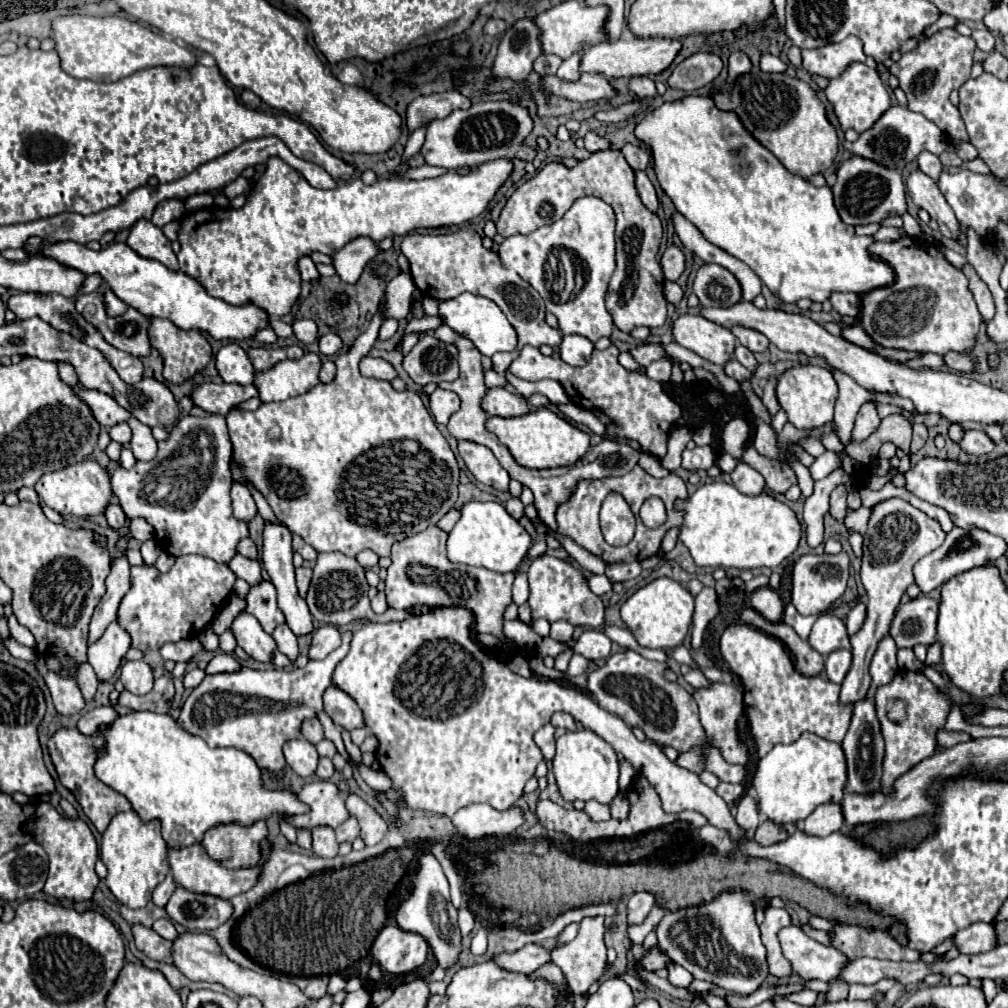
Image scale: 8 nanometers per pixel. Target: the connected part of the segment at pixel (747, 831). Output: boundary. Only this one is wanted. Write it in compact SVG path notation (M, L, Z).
M746 792L738 804L736 804L736 816L734 816L736 824L744 830L744 836L750 840L754 838L756 826L760 822L760 812L756 812L756 798L752 792Z

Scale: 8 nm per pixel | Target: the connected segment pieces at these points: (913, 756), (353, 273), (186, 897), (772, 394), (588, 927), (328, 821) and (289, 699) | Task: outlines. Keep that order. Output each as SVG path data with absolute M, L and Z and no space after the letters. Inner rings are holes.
M898 670L896 676L884 684L878 686L876 696L874 696L874 706L876 706L876 716L882 726L882 736L884 736L884 776L882 782L888 784L892 776L900 776L900 772L908 772L908 768L916 766L920 760L928 758L936 750L936 734L938 730L944 728L946 718L950 714L950 698L936 688L922 672L910 672L910 670ZM894 698L900 698L908 706L908 718L902 724L894 724L886 718L886 712L890 708L890 702Z
M360 236L352 242L348 242L346 246L342 246L336 254L334 254L334 268L338 272L338 276L348 282L348 284L354 284L364 266L380 252L378 244L368 238L368 236Z
M178 886L166 904L168 916L188 930L214 930L224 924L234 908L230 900L210 896L210 894L194 894L182 886Z
M770 378L764 388L764 396L762 396L762 402L770 410L770 414L776 414L780 410L780 404L776 398L776 384L778 384L778 378Z
M584 918L582 920L582 930L578 932L578 936L562 946L556 946L552 950L552 960L554 964L564 972L564 976L568 978L568 984L572 988L572 992L576 994L584 994L588 992L588 988L604 974L606 970L606 946L604 946L604 918Z
M330 780L310 782L300 790L300 800L310 806L310 812L304 816L292 816L290 824L296 828L316 828L316 826L340 826L350 814L346 810L348 792L340 792L338 786Z
M342 632L342 646L332 650L324 660L310 660L304 668L294 670L252 670L242 668L234 674L206 676L198 688L192 690L182 706L178 724L204 738L210 748L238 748L248 752L260 768L282 774L286 760L282 746L286 740L300 738L300 724L322 710L322 694L332 684L336 664L350 650L352 632Z

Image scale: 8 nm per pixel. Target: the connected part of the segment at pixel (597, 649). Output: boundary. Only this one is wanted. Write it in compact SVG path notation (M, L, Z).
M584 630L582 636L574 644L574 652L584 656L586 660L604 660L610 656L610 638L600 630Z

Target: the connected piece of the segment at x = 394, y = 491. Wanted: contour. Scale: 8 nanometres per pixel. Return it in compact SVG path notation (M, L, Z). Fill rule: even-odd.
M376 314L370 322L370 326L354 340L352 348L350 350L344 350L344 352L338 352L334 364L336 364L336 376L332 382L328 384L322 384L318 382L308 394L302 394L302 396L296 396L296 398L288 398L284 402L270 402L270 404L260 404L256 410L240 410L240 408L232 408L230 414L226 416L226 422L228 422L228 430L230 430L230 438L234 442L234 450L232 450L232 480L234 482L240 482L240 484L248 484L252 482L252 486L262 492L262 496L268 500L268 504L272 506L276 518L288 526L290 532L294 534L300 534L310 546L314 546L316 552L342 552L346 556L356 556L358 552L362 550L372 550L376 552L378 556L390 556L390 548L394 542L398 540L404 540L408 536L414 536L422 530L426 530L428 526L436 524L456 502L458 498L458 474L460 474L460 468L456 464L456 458L448 446L448 442L444 440L444 436L440 434L440 430L436 428L436 422L432 420L432 416L428 414L428 410L424 408L424 402L420 400L420 396L416 392L410 392L410 390L404 390L404 392L398 392L390 386L390 382L384 382L384 380L376 380L376 378L366 378L360 374L358 370L358 362L362 356L366 356L376 338L378 338L378 328L382 324L382 318L380 314ZM272 426L278 426L280 428L280 436L276 440L270 440L268 438L268 432Z

